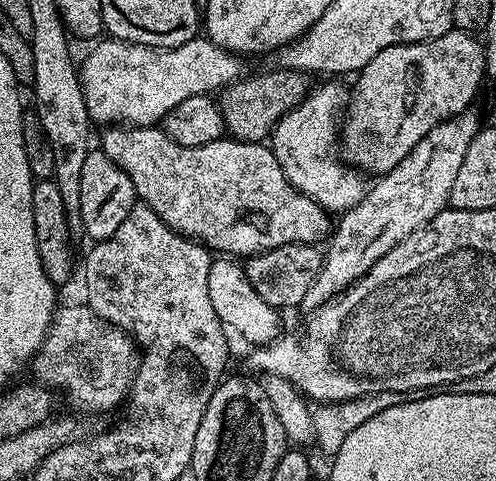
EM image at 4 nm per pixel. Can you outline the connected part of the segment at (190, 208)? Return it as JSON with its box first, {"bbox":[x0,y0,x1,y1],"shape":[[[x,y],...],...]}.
{"bbox":[100,125,332,257],"shape":[[[110,125],[102,135],[100,150],[132,181],[138,199],[147,203],[173,231],[205,243],[211,252],[226,257],[249,257],[289,243],[317,244],[332,231],[332,219],[316,201],[304,197],[284,177],[284,171],[265,142],[245,143],[223,137],[208,145],[182,145],[168,137],[161,126]]]}

